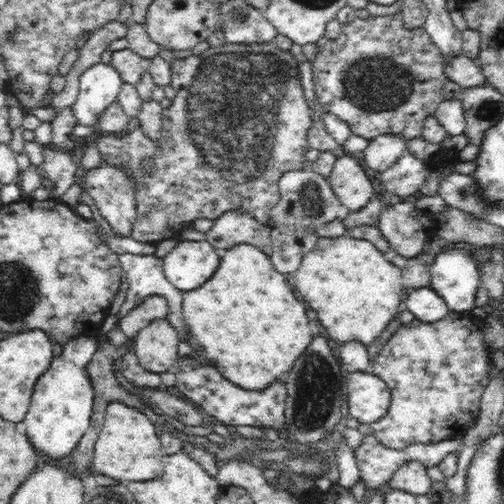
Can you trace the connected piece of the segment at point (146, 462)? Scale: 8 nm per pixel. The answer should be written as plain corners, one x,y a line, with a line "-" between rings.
112,401
105,412
103,427
93,452
93,468
104,482
140,482
154,480
164,472
163,439
156,435
154,424
132,405

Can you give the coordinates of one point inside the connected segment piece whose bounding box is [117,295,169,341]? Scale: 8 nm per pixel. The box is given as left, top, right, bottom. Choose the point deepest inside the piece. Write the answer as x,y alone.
153,307

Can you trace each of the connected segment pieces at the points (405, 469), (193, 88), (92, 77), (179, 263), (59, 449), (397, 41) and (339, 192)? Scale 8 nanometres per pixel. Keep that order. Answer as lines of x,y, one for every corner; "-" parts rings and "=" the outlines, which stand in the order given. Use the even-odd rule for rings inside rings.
412,460
400,467
388,484
388,489
400,489
410,494
426,494
434,487
434,483
428,476
426,467
422,463
=
227,42
209,47
199,56
178,58
170,63
171,86
176,90
176,98
170,108
163,108
159,138
153,141
139,127
124,132
126,136
108,133
96,140
101,160
123,164
135,180
137,217
132,225
131,238
157,244
188,229
194,220
214,221
228,211
250,213
255,220
266,225
272,208
279,203
279,178
285,172
311,165
304,151
309,150
307,134
312,117
308,114
312,112
306,102
294,55
277,48
274,42
-
144,160
152,160
153,172
144,171
=
100,61
97,65
84,71
79,78
78,98
76,98
74,104
70,106
72,107
72,113
74,113
78,124
91,126
93,130
99,132
96,128
98,117
106,110
107,106
110,106
117,100
122,83
123,78
120,76
120,73
118,73
118,70
112,67
111,63
104,64
=
178,242
162,259
165,277
178,290
192,291
216,272
220,266
221,254
204,242
=
81,336
63,344
62,354
54,357
50,368
36,381
30,408
22,420
39,454
58,459
68,456
89,427
94,408
94,387
88,366
97,352
97,336
=
398,11
392,15
385,16
371,16
367,18
355,17
352,22
342,25
342,32
336,39
328,39
322,48
316,53
316,57
311,61
311,67
313,68
313,82
314,82
314,94
315,98
322,104
325,112
329,112
336,118
347,122
352,129
352,134
363,136
366,140
376,138
378,135
383,134
396,134
404,139
409,140
421,136
424,121
427,116
434,114
438,105
443,101
444,84
448,81
446,74
444,74
444,68
447,66
447,59
443,55
443,52
438,48
438,45
432,41
431,36
426,32
426,28
408,28
402,20
402,13
=
341,152
332,167
329,176
332,191
341,202
343,212
354,212
364,208
368,201
376,196
372,190
372,182
352,156
344,156

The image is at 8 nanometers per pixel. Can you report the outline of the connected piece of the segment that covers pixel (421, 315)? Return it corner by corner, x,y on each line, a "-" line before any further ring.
429,287
409,291
403,309
409,310
422,322
438,322
450,312
445,301

